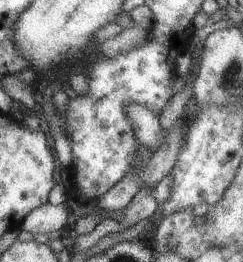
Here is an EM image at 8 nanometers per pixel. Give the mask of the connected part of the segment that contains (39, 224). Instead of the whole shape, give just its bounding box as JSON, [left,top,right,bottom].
[21,202,71,234]

